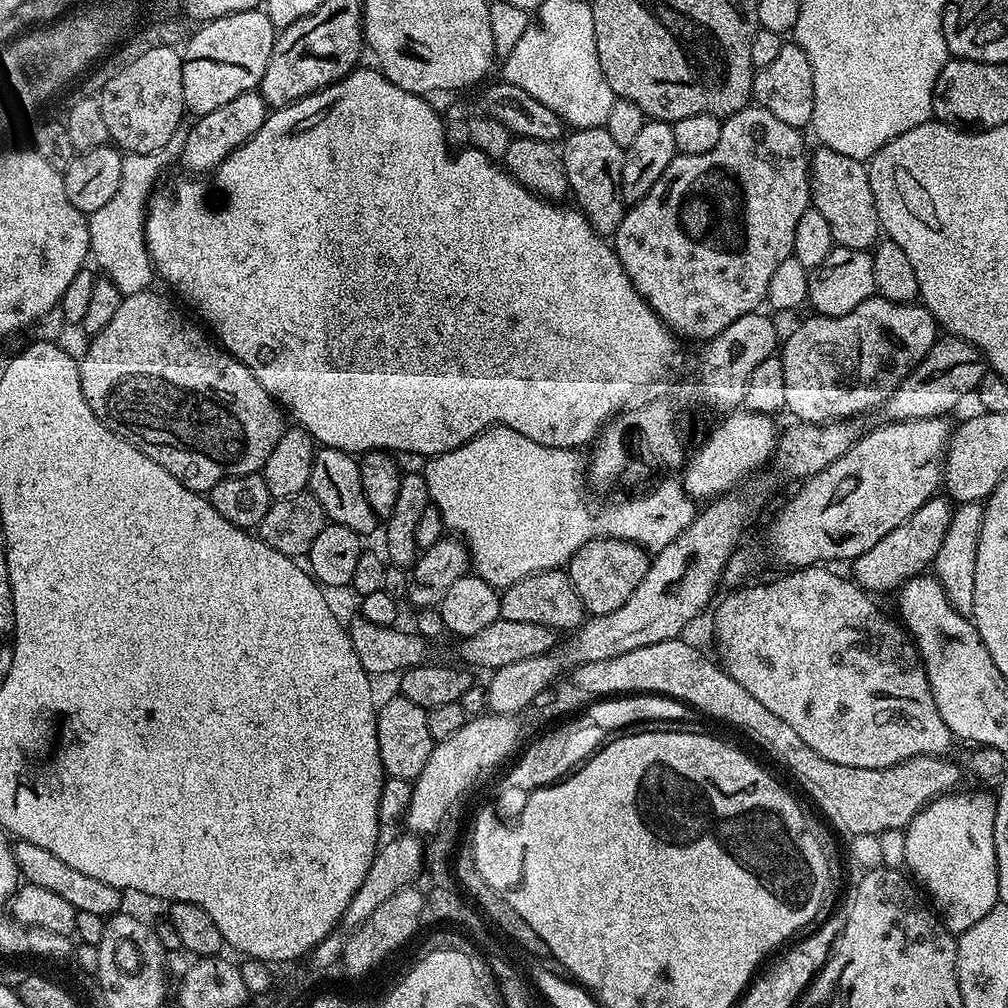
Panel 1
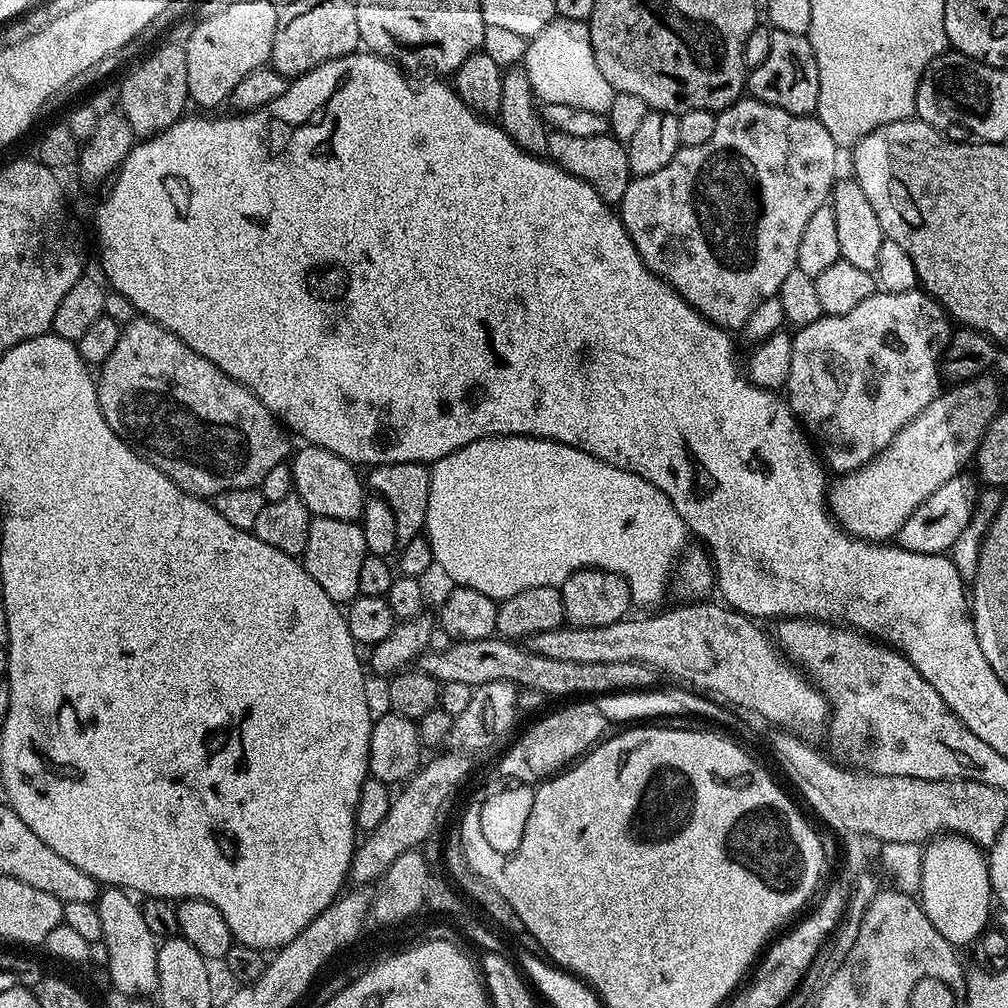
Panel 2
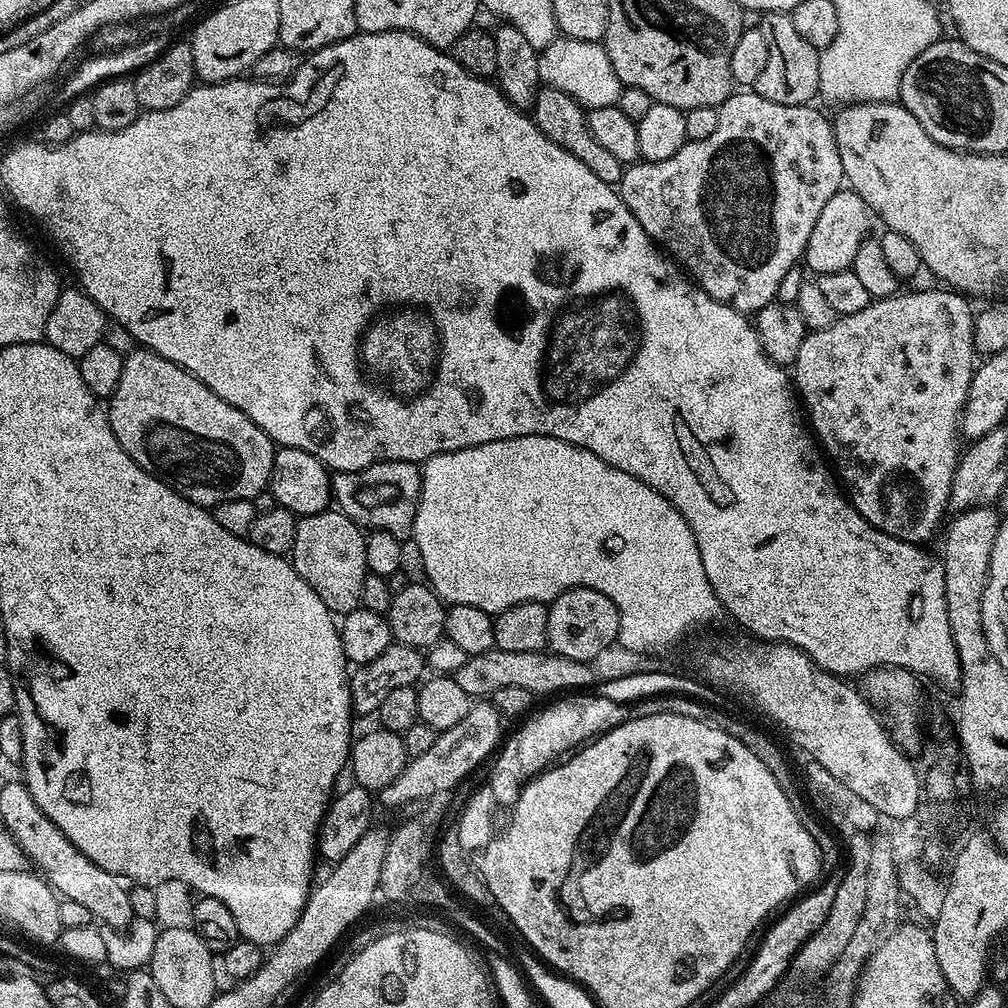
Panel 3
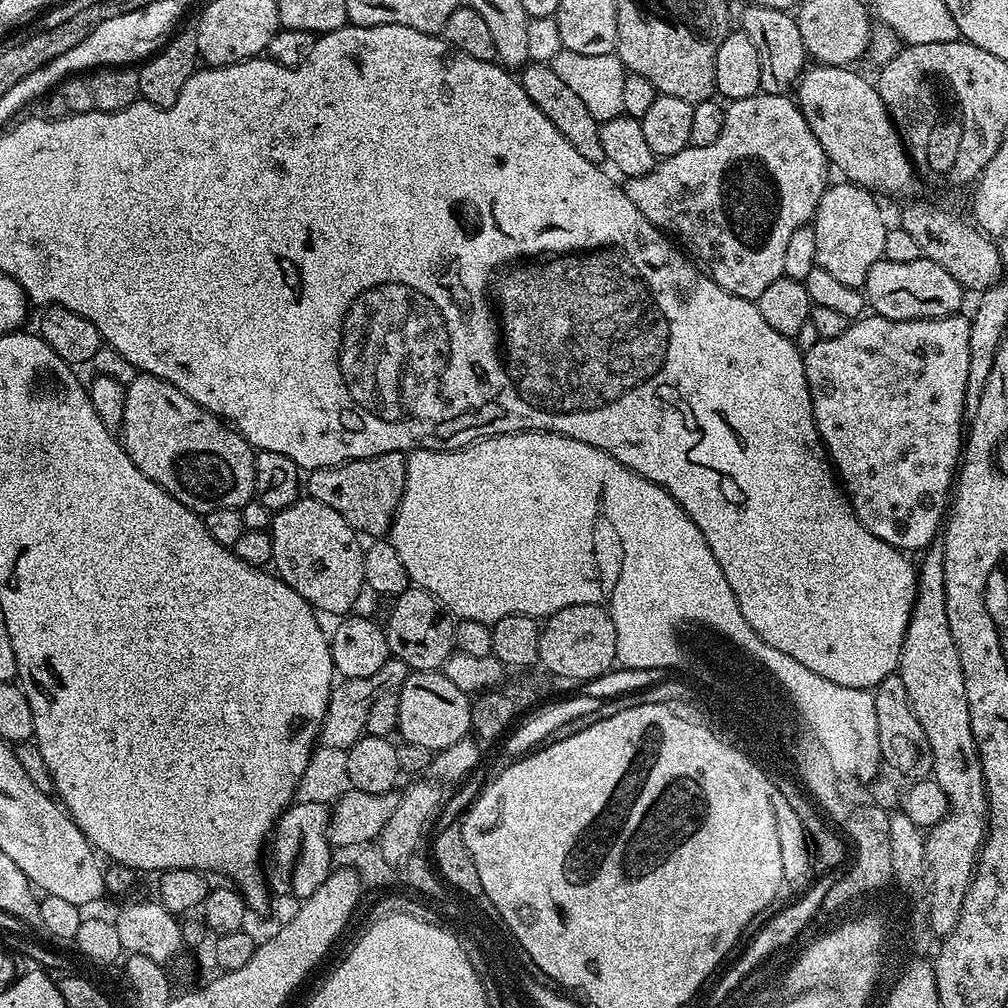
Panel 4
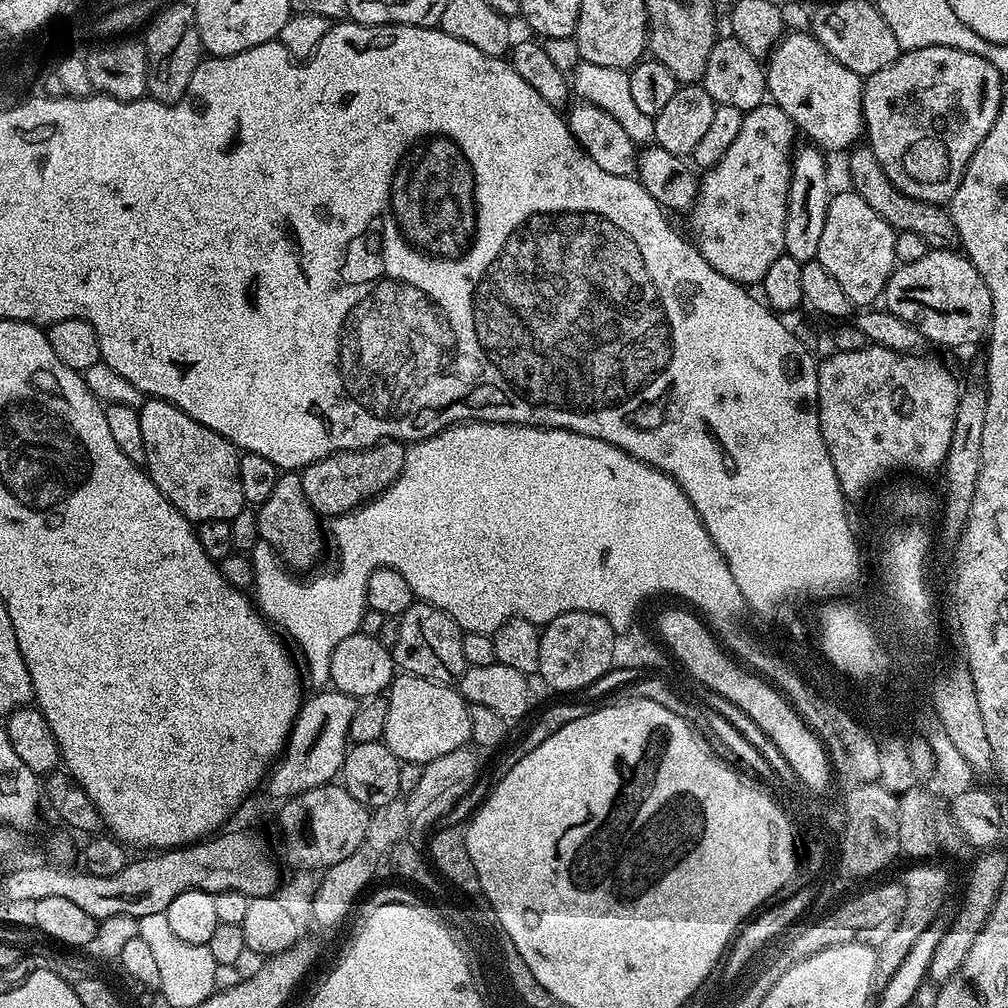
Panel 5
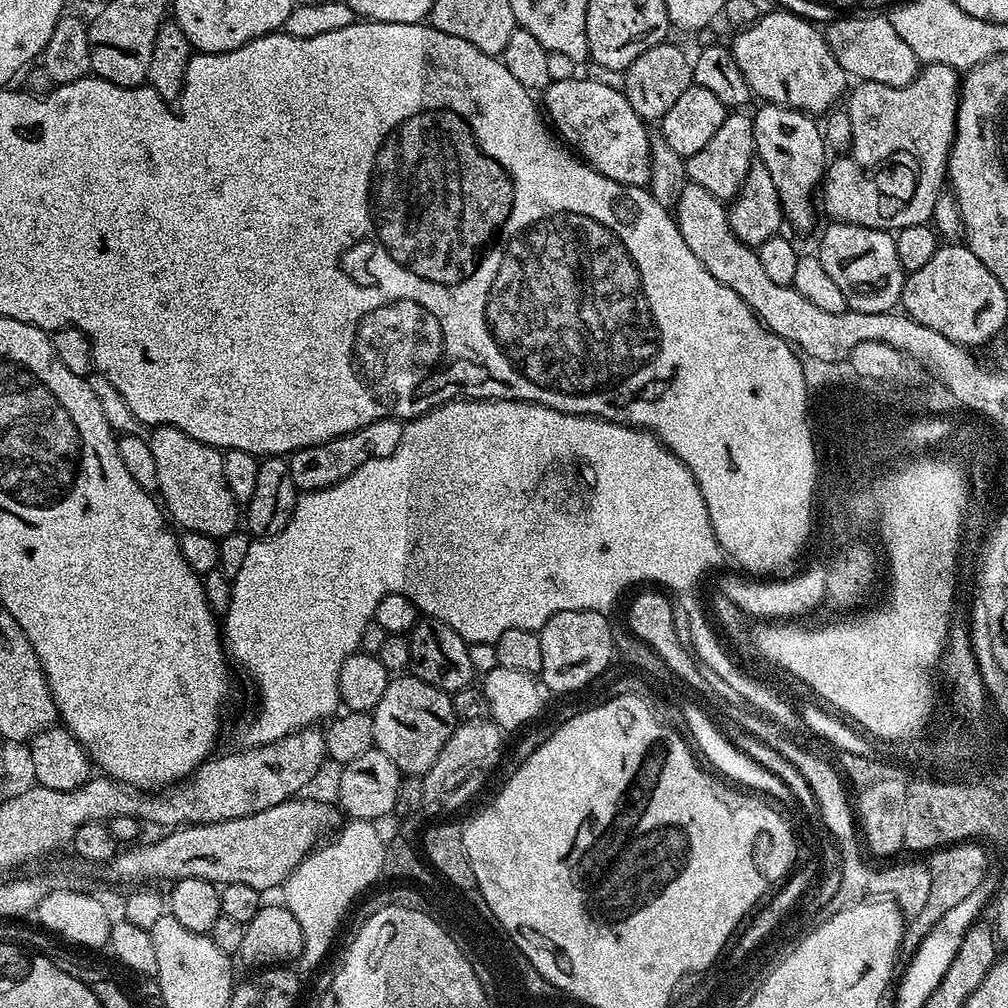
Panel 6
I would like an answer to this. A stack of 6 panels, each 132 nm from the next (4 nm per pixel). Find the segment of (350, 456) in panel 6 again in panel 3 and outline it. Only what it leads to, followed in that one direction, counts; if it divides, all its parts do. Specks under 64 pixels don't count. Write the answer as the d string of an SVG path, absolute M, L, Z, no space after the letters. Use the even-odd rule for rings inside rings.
M383 460L366 466L357 472L338 472L332 476L332 498L335 507L347 514L361 529L373 532L389 532L401 538L411 537L416 511L420 505L422 490L422 468L414 462Z

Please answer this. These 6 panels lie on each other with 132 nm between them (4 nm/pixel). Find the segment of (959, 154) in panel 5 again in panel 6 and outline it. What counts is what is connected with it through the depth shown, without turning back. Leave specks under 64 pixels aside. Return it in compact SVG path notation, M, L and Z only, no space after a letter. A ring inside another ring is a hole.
M925 64L906 86L886 86L882 82L862 80L855 85L856 89L853 87L847 93L852 160L833 159L827 165L822 194L824 192L824 212L832 216L828 218L845 224L865 224L867 228L899 230L915 224L927 224L935 217L936 204L945 195L949 179L948 162L956 140L961 83L962 76L957 69L945 64Z

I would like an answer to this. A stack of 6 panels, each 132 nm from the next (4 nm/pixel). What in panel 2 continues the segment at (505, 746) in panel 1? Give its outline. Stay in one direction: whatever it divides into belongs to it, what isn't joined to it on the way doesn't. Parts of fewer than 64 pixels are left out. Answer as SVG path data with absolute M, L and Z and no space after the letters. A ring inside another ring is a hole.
M448 752L446 756L436 756L425 763L412 779L407 781L393 795L392 805L381 824L359 841L356 854L352 858L351 883L366 886L370 880L379 881L384 872L399 855L412 849L419 849L433 834L436 819L444 808L444 803L456 792L456 787L468 776L469 757L456 752Z

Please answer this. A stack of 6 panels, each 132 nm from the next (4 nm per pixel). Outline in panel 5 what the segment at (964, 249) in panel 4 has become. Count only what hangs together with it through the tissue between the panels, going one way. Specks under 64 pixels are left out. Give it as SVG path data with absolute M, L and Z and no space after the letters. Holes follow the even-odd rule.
M856 146L847 153L847 156L848 180L852 183L849 184L851 191L858 193L893 230L918 234L928 243L929 249L955 249L957 247L956 227L951 216L941 205L927 204L925 200L915 200L899 192L886 178L885 171L882 170L878 160L874 158L871 148Z

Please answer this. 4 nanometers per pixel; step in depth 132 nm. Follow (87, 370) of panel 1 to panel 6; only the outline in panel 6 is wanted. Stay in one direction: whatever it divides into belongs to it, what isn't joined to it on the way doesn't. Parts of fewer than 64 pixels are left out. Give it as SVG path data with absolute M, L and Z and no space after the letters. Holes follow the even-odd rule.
M165 424L153 427L151 432L147 441L158 466L158 496L171 523L181 524L179 527L186 532L217 538L237 531L238 505L230 494L230 486L226 486L226 474L222 474L224 452Z

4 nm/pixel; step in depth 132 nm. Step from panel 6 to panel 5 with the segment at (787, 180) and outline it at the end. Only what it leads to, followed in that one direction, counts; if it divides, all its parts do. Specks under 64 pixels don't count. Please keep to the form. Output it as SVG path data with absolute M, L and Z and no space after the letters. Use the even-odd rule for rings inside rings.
M799 145L793 151L786 224L783 227L784 253L800 263L808 263L815 259L818 252L819 239L822 238L826 210L830 199L828 174L824 160L826 159L825 155L815 145L805 145Z

